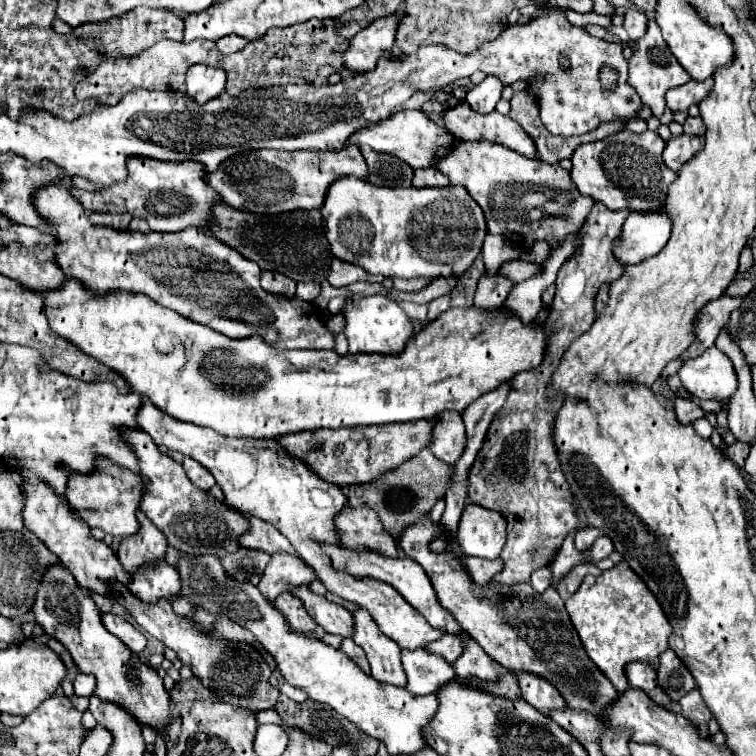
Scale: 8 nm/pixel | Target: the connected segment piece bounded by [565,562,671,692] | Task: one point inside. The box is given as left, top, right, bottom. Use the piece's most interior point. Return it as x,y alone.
619,620

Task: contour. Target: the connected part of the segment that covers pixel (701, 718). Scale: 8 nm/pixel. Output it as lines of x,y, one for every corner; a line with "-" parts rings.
695,688
695,690
689,692
687,696
683,696
683,698
679,700
679,704
681,704
681,708
683,708
683,714
689,716
689,718
697,724
701,736
707,736
707,734
709,734
709,732
707,732
707,724
709,724
709,720
711,720
711,712
709,712
709,708
705,706
699,690

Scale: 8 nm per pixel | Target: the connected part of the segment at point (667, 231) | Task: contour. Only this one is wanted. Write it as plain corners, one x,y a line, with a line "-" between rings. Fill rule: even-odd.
667,208
659,212
631,212
623,224
621,240
613,252
623,264
637,264
661,252
671,236
671,218

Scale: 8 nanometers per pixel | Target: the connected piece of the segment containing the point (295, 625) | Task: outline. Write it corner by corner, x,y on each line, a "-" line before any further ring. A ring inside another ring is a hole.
283,592
275,598
275,608
283,614
283,618
287,620
287,624
293,628
293,632
297,634
307,634
317,630
317,624
313,622
313,618
309,618
309,614
303,608
303,602
293,596
291,592

